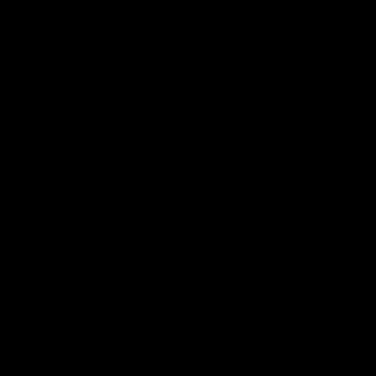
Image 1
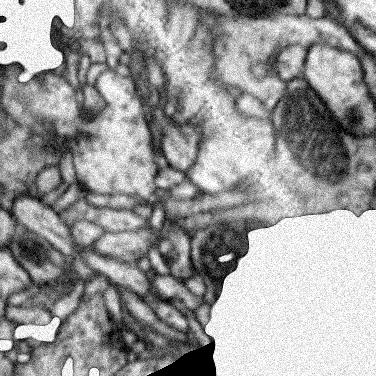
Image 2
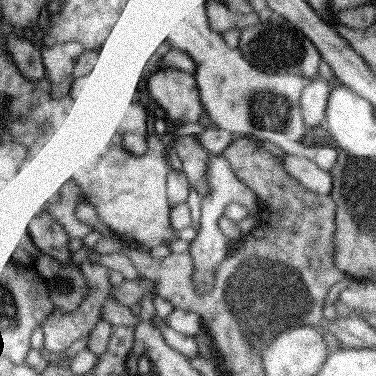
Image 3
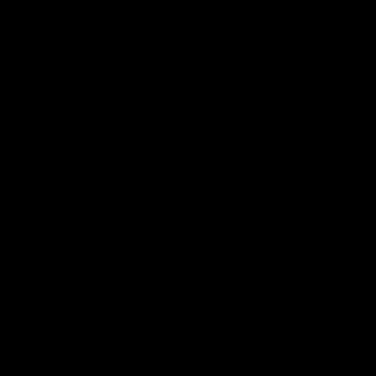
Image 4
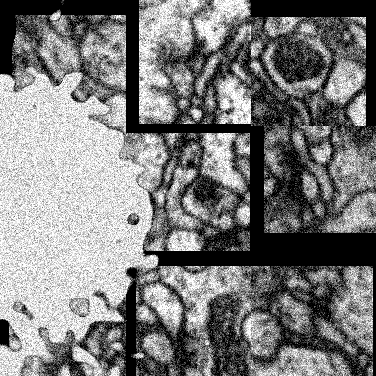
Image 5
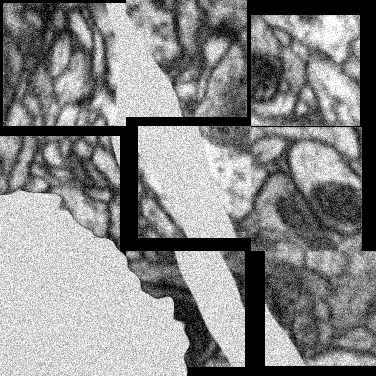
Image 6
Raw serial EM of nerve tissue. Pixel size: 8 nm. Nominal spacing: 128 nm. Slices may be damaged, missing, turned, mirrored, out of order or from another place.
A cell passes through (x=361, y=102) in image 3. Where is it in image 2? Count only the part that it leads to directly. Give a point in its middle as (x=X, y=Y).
(x=337, y=76)

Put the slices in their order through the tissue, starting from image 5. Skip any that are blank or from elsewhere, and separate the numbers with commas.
5, 3, 2, 6

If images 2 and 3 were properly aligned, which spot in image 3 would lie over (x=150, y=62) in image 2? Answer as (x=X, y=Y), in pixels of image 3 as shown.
(x=158, y=105)

